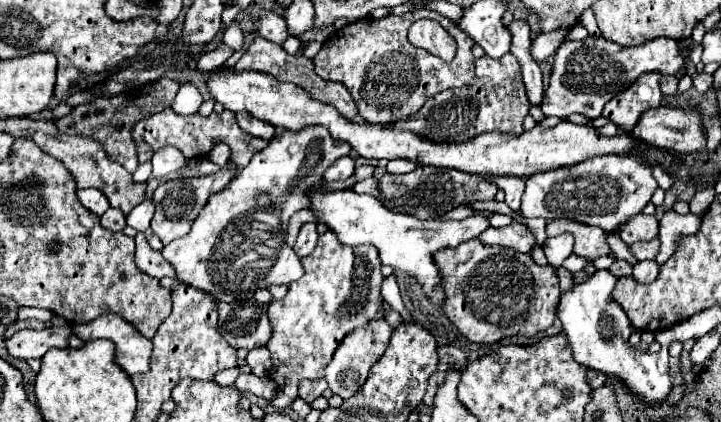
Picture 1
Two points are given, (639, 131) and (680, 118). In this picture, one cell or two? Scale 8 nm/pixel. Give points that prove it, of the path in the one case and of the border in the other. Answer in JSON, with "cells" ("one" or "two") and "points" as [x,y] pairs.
{"cells":"one","points":[[642,124]]}

